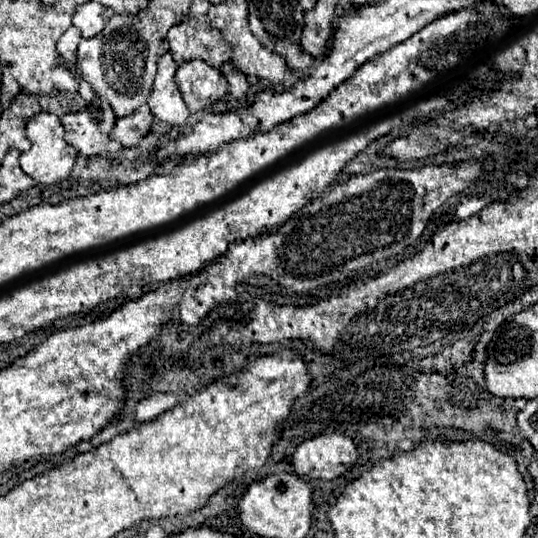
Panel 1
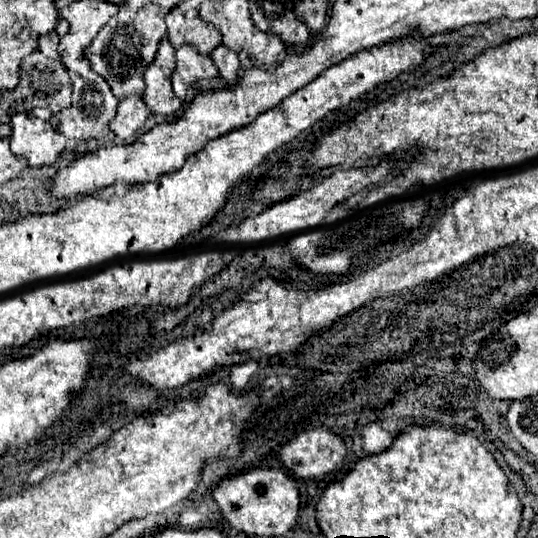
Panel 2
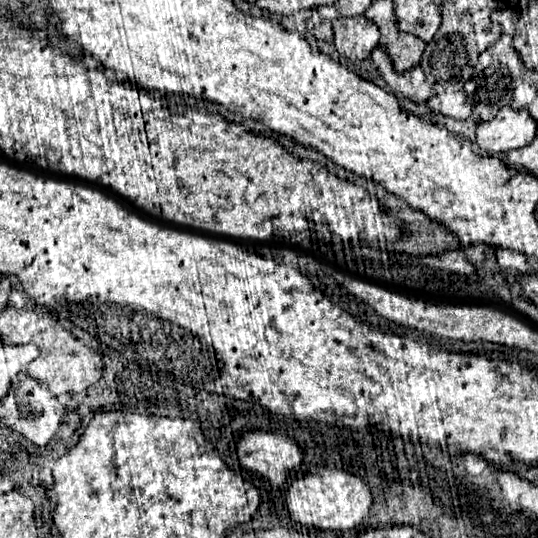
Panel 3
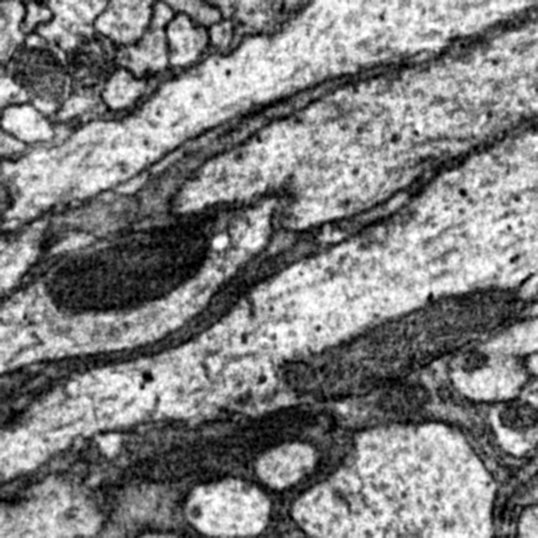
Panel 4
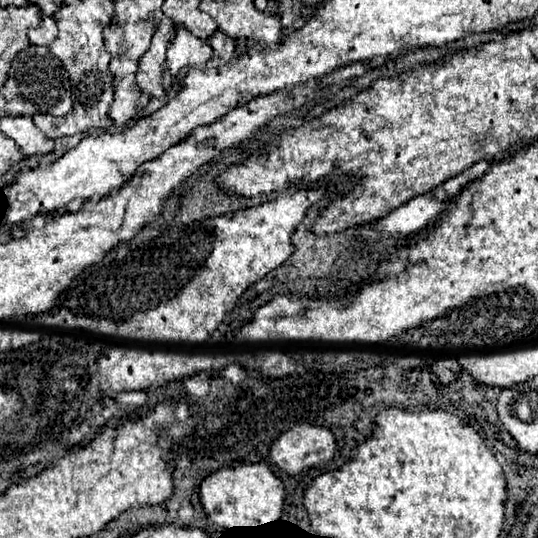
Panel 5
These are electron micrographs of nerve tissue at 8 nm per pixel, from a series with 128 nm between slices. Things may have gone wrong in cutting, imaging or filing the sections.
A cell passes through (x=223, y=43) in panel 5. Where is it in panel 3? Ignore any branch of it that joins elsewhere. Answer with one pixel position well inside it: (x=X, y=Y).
(x=321, y=31)

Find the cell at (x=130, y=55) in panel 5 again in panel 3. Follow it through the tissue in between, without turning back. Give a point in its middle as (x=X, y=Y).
(x=418, y=8)

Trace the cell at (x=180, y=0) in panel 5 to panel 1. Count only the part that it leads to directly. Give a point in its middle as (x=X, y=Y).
(x=193, y=38)

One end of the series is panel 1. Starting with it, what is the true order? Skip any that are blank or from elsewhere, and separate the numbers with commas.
1, 2, 5, 4, 3

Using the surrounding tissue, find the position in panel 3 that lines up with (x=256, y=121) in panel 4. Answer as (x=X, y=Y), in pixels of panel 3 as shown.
(x=277, y=130)

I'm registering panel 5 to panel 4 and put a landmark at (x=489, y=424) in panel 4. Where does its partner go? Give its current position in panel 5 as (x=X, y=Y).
(x=488, y=408)

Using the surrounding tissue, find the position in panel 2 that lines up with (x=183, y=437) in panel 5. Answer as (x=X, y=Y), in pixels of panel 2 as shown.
(x=182, y=443)

